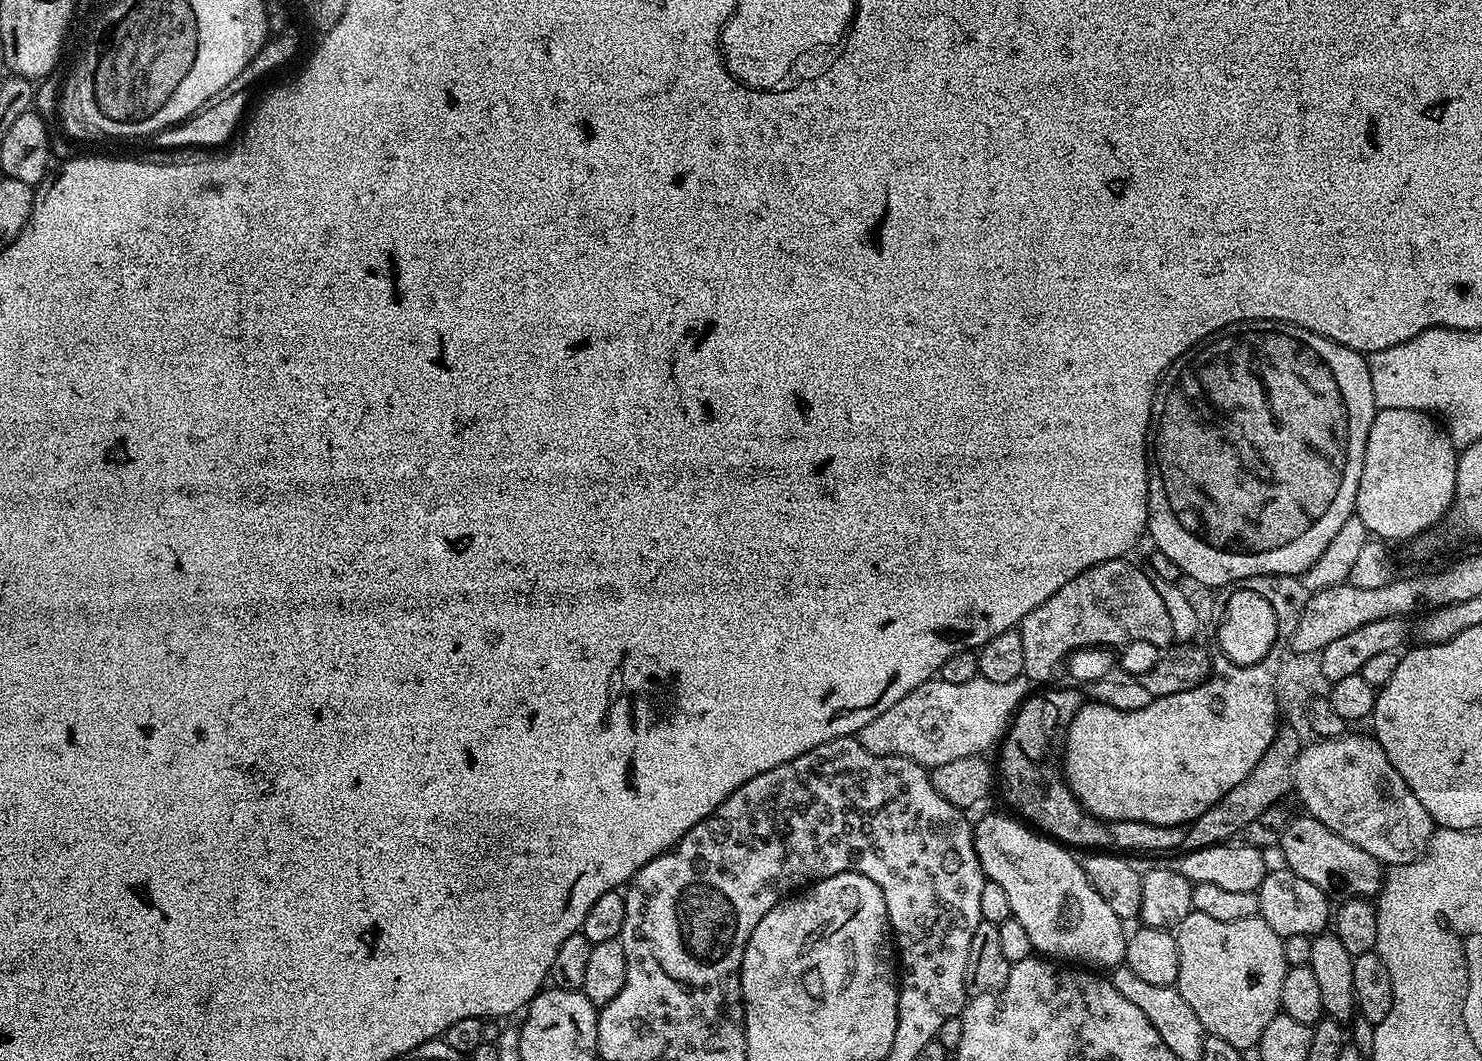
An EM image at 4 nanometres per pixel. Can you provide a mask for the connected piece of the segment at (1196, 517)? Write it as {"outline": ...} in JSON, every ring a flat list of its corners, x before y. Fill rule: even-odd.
{"outline":[[1244,320,1241,324,1229,324,1227,328,1222,328,1215,332,1212,336,1195,344,1188,352,1178,357,1172,363,1167,372,1164,373,1157,389,1156,399,1152,401,1152,420,1148,423,1148,443,1150,445,1150,459,1148,461,1148,526,1147,535,1152,535,1155,551,1166,554,1166,558,1170,558,1170,562,1174,562,1180,568,1181,573,1185,577,1189,576,1192,580,1197,580,1200,584,1209,584,1212,588,1220,588,1223,584,1235,585,1237,582,1243,582,1256,575,1294,575,1300,576,1310,566,1314,566,1314,562,1318,562,1318,558,1322,558,1322,550,1326,550,1326,546,1330,546,1334,534,1338,534,1338,530,1342,530,1342,525,1346,522,1346,518,1354,515,1356,510,1356,495,1358,494,1358,482,1362,478,1362,462,1364,461,1364,451,1366,450,1366,442,1370,434,1370,426,1374,422,1378,409,1374,402,1374,386,1370,386,1370,370,1368,369,1368,361,1365,353,1356,352,1352,348,1342,346,1338,342,1334,342,1325,336,1314,334,1305,328,1299,328,1297,324,1282,324,1278,320]]}

